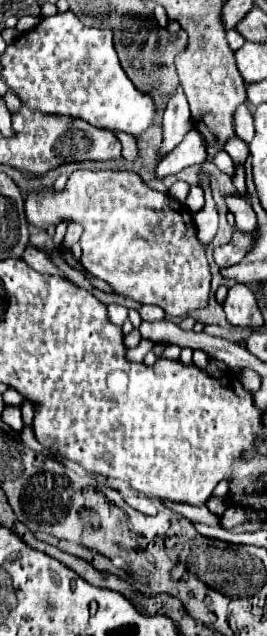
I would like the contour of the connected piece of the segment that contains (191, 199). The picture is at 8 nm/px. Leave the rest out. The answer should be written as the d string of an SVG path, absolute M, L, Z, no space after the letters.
M191 186L191 188L189 188L189 196L187 196L187 200L185 200L187 208L195 214L195 212L201 210L203 202L205 202L205 200L203 200L203 190L201 190L199 186Z

